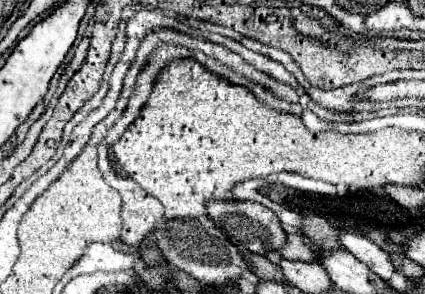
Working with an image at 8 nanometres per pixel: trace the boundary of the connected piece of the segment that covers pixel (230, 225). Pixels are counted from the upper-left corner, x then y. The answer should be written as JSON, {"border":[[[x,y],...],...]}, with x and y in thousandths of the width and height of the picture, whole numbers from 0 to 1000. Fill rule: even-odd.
{"border":[[[499,684],[489,690],[489,731],[508,759],[508,772],[560,840],[569,874],[579,861],[616,867],[626,881],[631,854],[654,854],[673,827],[673,786],[649,738],[645,718],[631,704],[598,690],[598,684]]]}

